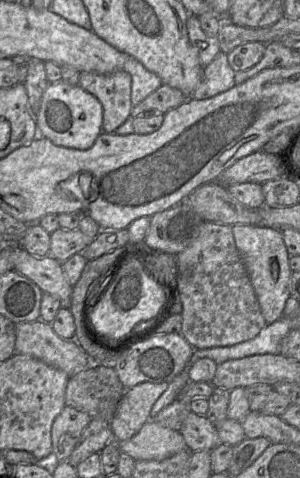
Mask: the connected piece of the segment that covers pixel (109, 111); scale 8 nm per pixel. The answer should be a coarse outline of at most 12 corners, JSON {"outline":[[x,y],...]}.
{"outline":[[80,72],[103,107],[102,130],[131,115],[131,75]]}

